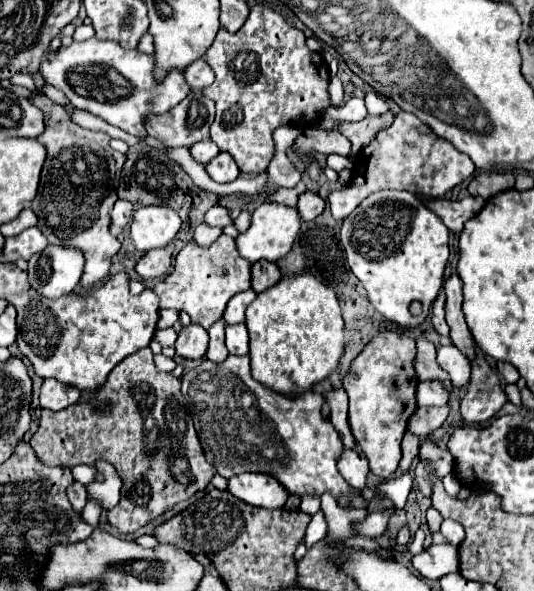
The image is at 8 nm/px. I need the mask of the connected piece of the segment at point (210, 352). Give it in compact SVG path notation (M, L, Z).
M219 319L211 329L209 329L209 349L205 353L205 359L213 361L213 363L223 363L229 355L227 347L225 347L225 321Z

